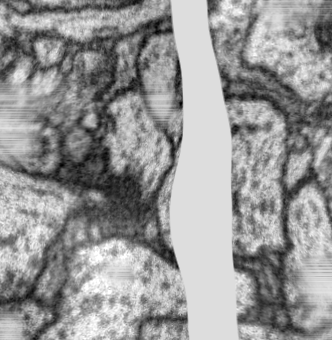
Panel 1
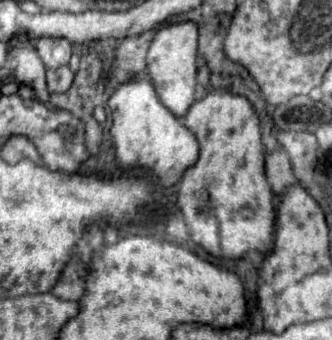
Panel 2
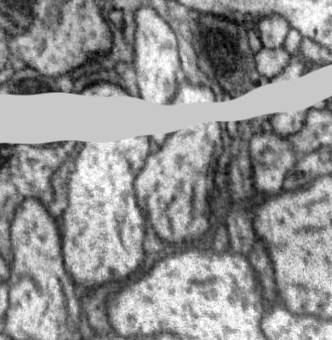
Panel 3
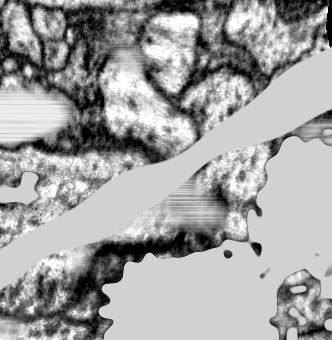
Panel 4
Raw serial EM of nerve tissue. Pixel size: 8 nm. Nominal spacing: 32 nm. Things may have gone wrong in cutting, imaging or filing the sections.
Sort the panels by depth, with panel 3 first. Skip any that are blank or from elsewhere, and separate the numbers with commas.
3, 1, 2, 4

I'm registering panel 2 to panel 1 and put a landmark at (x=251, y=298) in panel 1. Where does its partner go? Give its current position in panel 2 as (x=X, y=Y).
(x=237, y=304)

